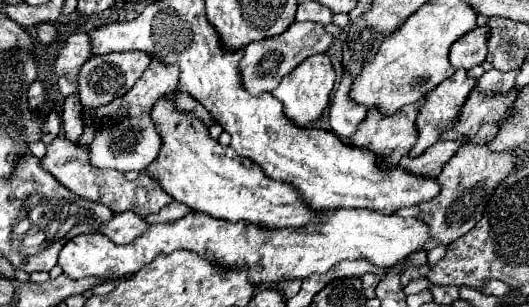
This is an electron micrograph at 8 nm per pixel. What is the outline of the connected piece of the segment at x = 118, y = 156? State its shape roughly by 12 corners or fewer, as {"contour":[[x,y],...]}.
{"contour":[[150,110],[96,130],[90,164],[142,172],[162,138]]}

